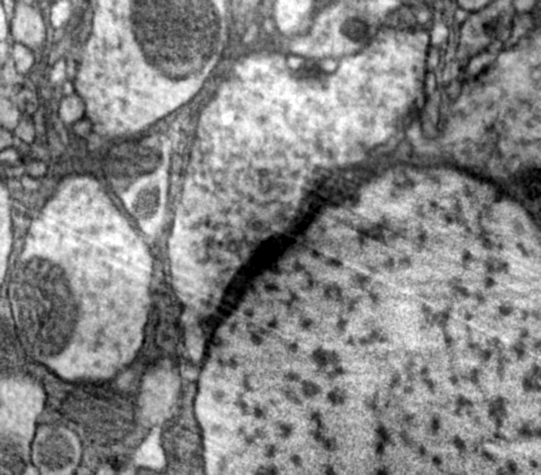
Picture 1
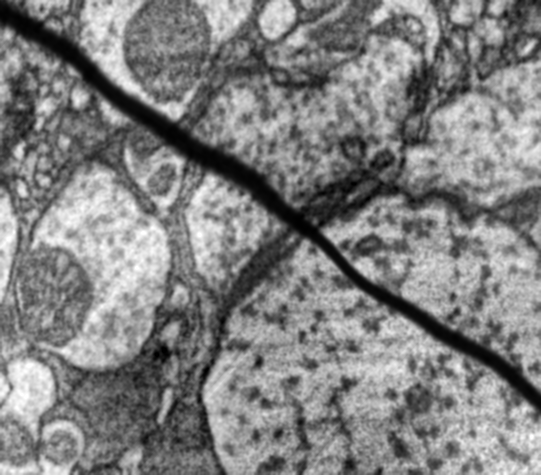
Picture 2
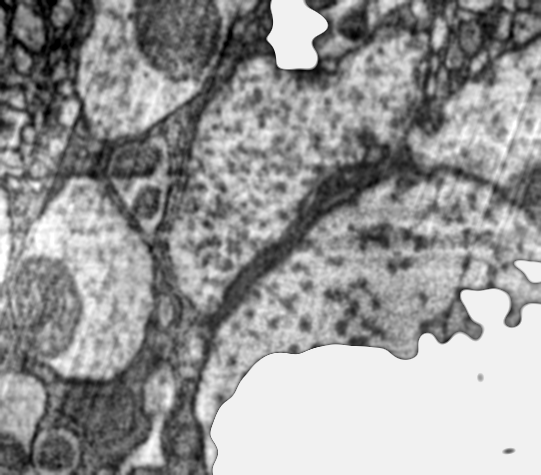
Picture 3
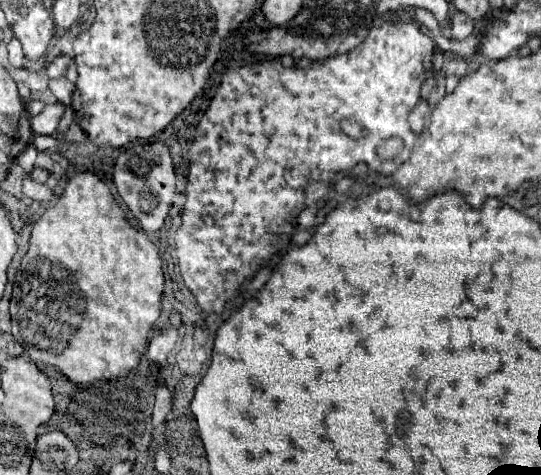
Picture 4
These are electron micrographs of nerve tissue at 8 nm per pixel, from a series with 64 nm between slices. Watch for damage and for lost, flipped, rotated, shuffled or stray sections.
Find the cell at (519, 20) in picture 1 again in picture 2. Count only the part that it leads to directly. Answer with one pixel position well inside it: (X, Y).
(524, 47)

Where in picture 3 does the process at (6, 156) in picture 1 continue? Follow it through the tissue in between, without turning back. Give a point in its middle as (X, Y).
(11, 158)

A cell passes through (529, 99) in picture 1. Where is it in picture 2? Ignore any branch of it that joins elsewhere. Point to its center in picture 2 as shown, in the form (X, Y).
(531, 123)

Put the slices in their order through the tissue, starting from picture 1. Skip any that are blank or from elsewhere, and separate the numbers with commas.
1, 3, 2, 4

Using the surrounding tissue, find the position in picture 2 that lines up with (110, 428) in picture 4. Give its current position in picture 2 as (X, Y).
(116, 418)

